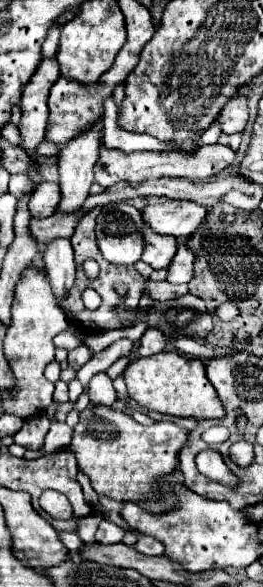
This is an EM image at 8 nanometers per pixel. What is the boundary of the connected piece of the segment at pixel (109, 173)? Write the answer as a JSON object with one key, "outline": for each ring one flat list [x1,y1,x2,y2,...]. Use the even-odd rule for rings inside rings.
{"outline":[[101,144,99,148,99,160,95,164,95,182,103,188,109,188,119,182,139,184,153,178,187,178,187,180,211,180,215,174,219,174,223,168,231,166,237,152,231,150,231,146,223,144,209,144,201,146,193,152,123,152,123,150,109,150]]}

